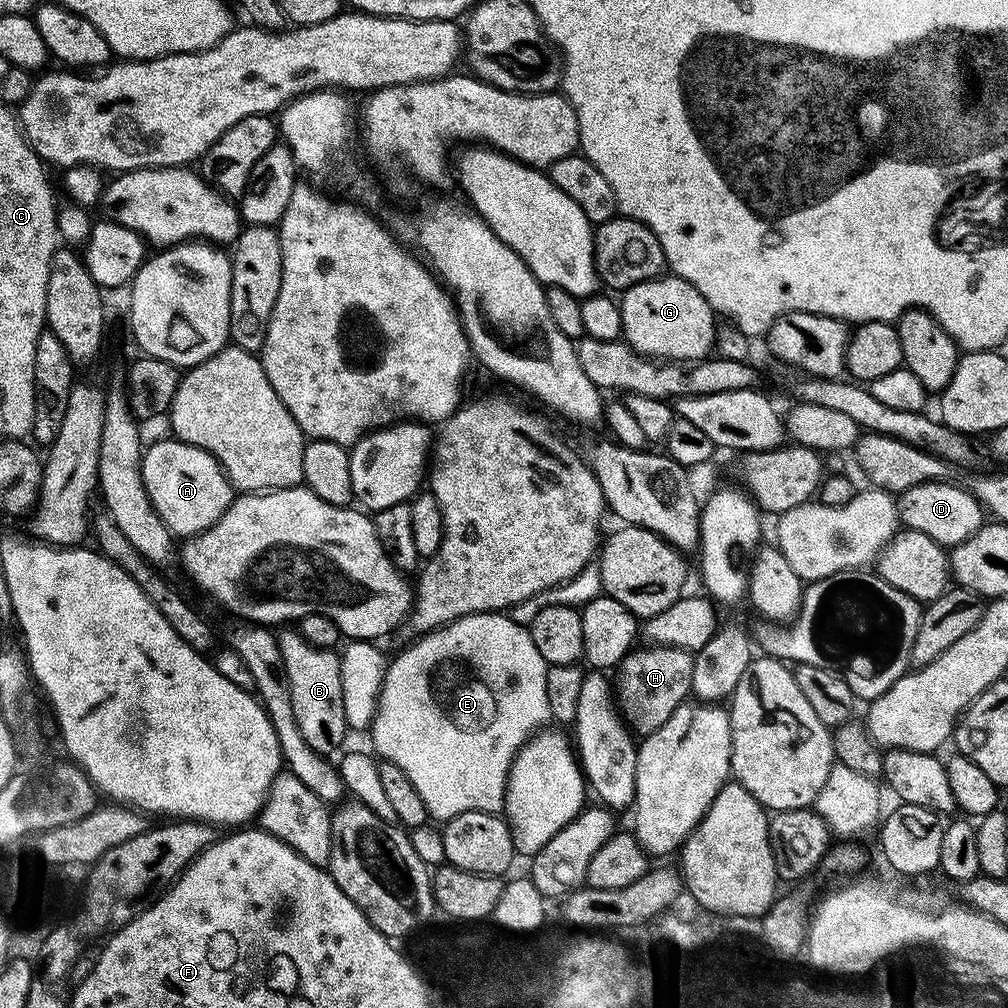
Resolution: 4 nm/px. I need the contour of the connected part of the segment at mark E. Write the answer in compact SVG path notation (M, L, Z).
M503 611L479 612L463 616L454 622L445 624L443 628L434 628L411 642L413 644L405 652L398 653L394 658L392 656L387 665L384 683L376 704L376 714L370 725L372 744L376 747L377 752L375 755L381 761L398 766L398 770L402 770L402 774L406 774L406 778L410 778L410 782L414 782L414 790L418 790L422 802L426 802L426 810L433 821L447 822L450 818L463 812L499 813L504 806L502 789L508 784L508 772L512 768L512 761L520 753L521 748L547 725L544 723L552 720L546 692L546 674L550 665L538 652L529 629L518 625L516 621L512 620L511 615L505 614Z

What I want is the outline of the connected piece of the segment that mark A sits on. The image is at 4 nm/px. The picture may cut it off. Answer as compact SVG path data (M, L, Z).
M169 438L143 449L140 473L144 489L162 522L176 538L191 538L214 526L226 514L234 489L224 468L206 450Z

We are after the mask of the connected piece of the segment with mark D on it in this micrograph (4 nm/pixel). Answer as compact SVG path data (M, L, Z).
M928 481L901 493L898 500L901 523L913 532L934 538L943 548L953 548L974 533L986 522L983 505L973 498L963 485L951 481Z

